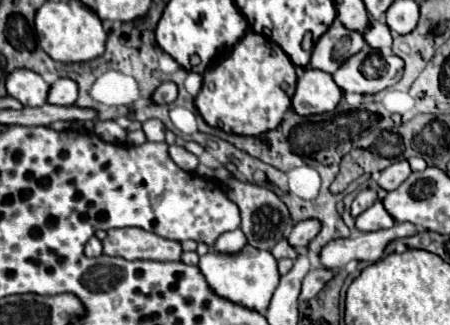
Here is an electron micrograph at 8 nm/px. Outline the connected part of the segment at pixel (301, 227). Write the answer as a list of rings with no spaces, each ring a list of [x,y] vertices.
[[[307,219],[297,223],[291,233],[287,235],[287,243],[293,249],[305,249],[309,245],[309,241],[319,233],[319,221],[317,219]]]

